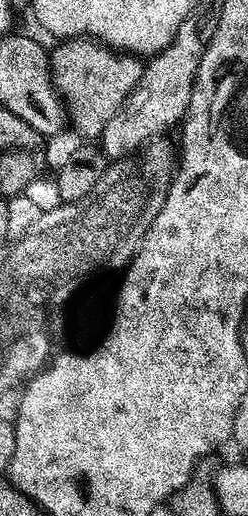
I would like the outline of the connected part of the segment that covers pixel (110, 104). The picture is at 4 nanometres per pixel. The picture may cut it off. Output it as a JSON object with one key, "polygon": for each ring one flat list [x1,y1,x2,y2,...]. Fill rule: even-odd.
{"polygon":[[105,44,98,45,98,47,97,54,89,46,73,46,70,50,63,51,61,54,61,71,58,74,56,71,55,74,55,82,59,87,60,93,63,95,64,101,67,103,68,113,71,115,71,118,71,113,73,113,73,118,77,121,78,128,87,137,93,139,96,139,100,135,105,125,125,105,126,98,133,93,135,87,140,83,141,71,143,69,143,62,140,62,140,60,142,61,140,57,122,56,116,49,110,48]]}

